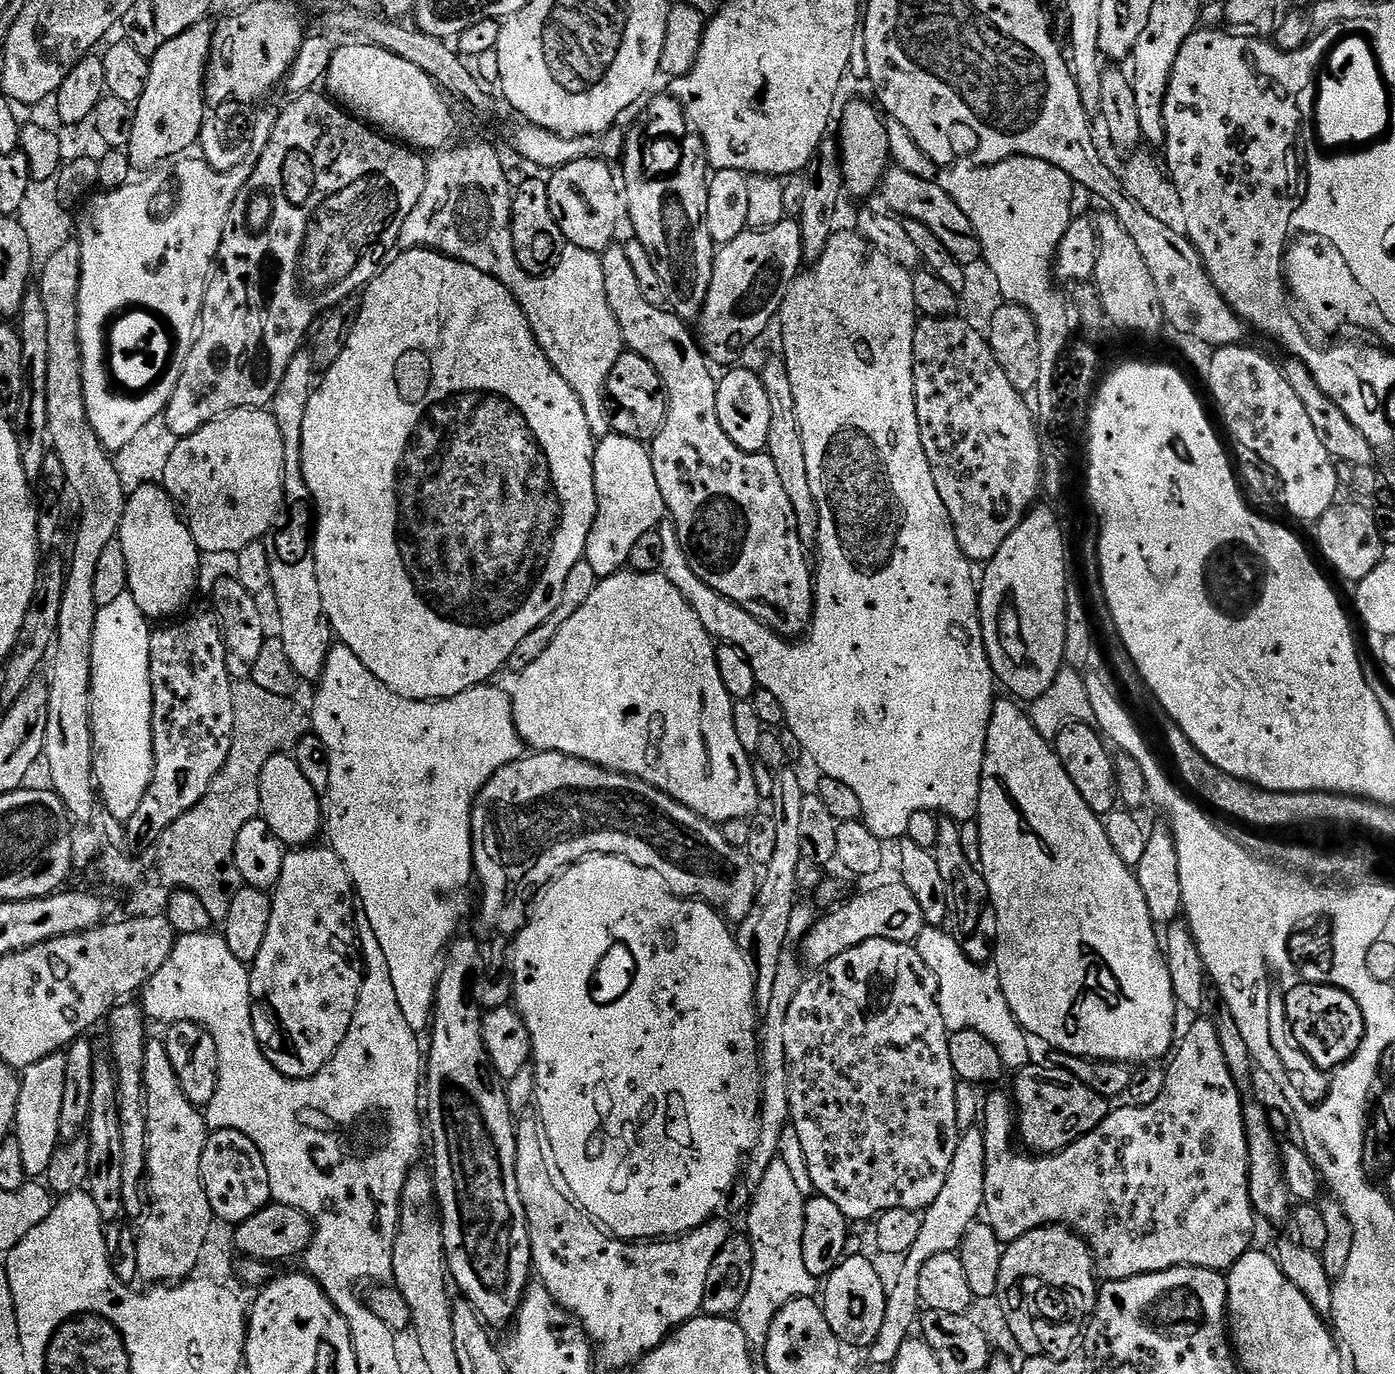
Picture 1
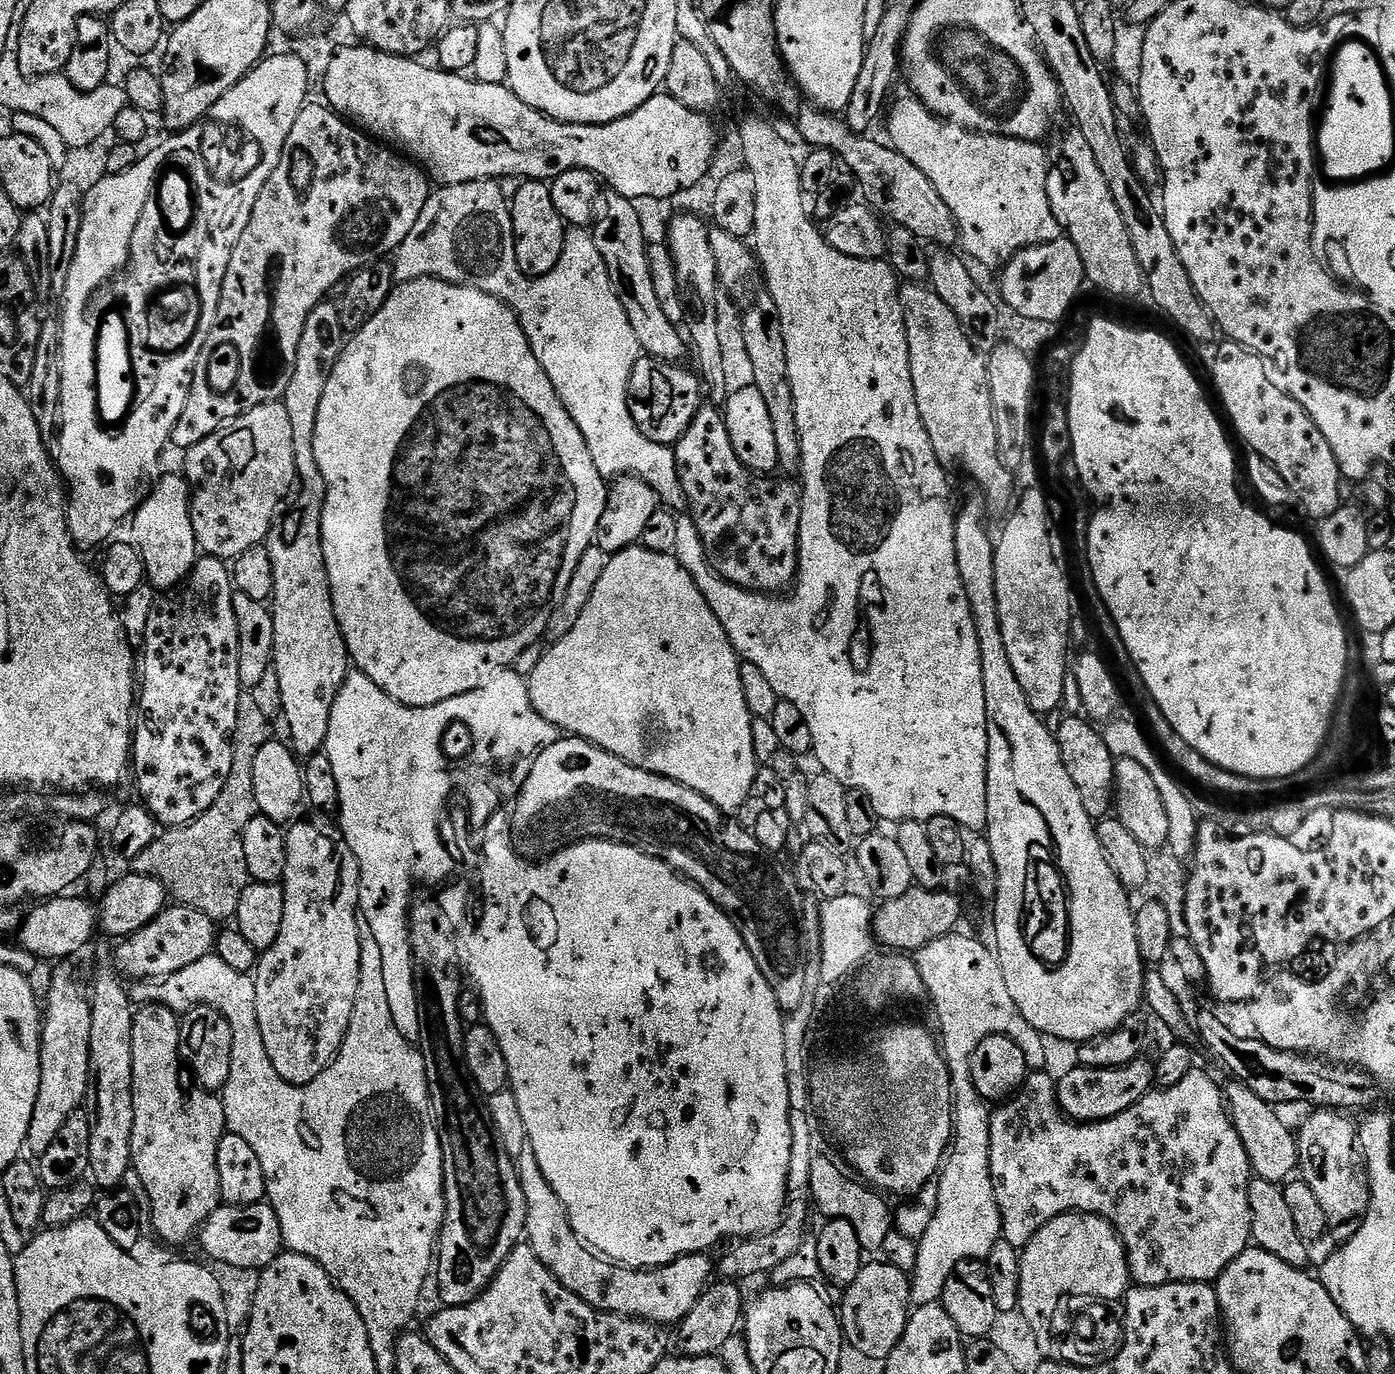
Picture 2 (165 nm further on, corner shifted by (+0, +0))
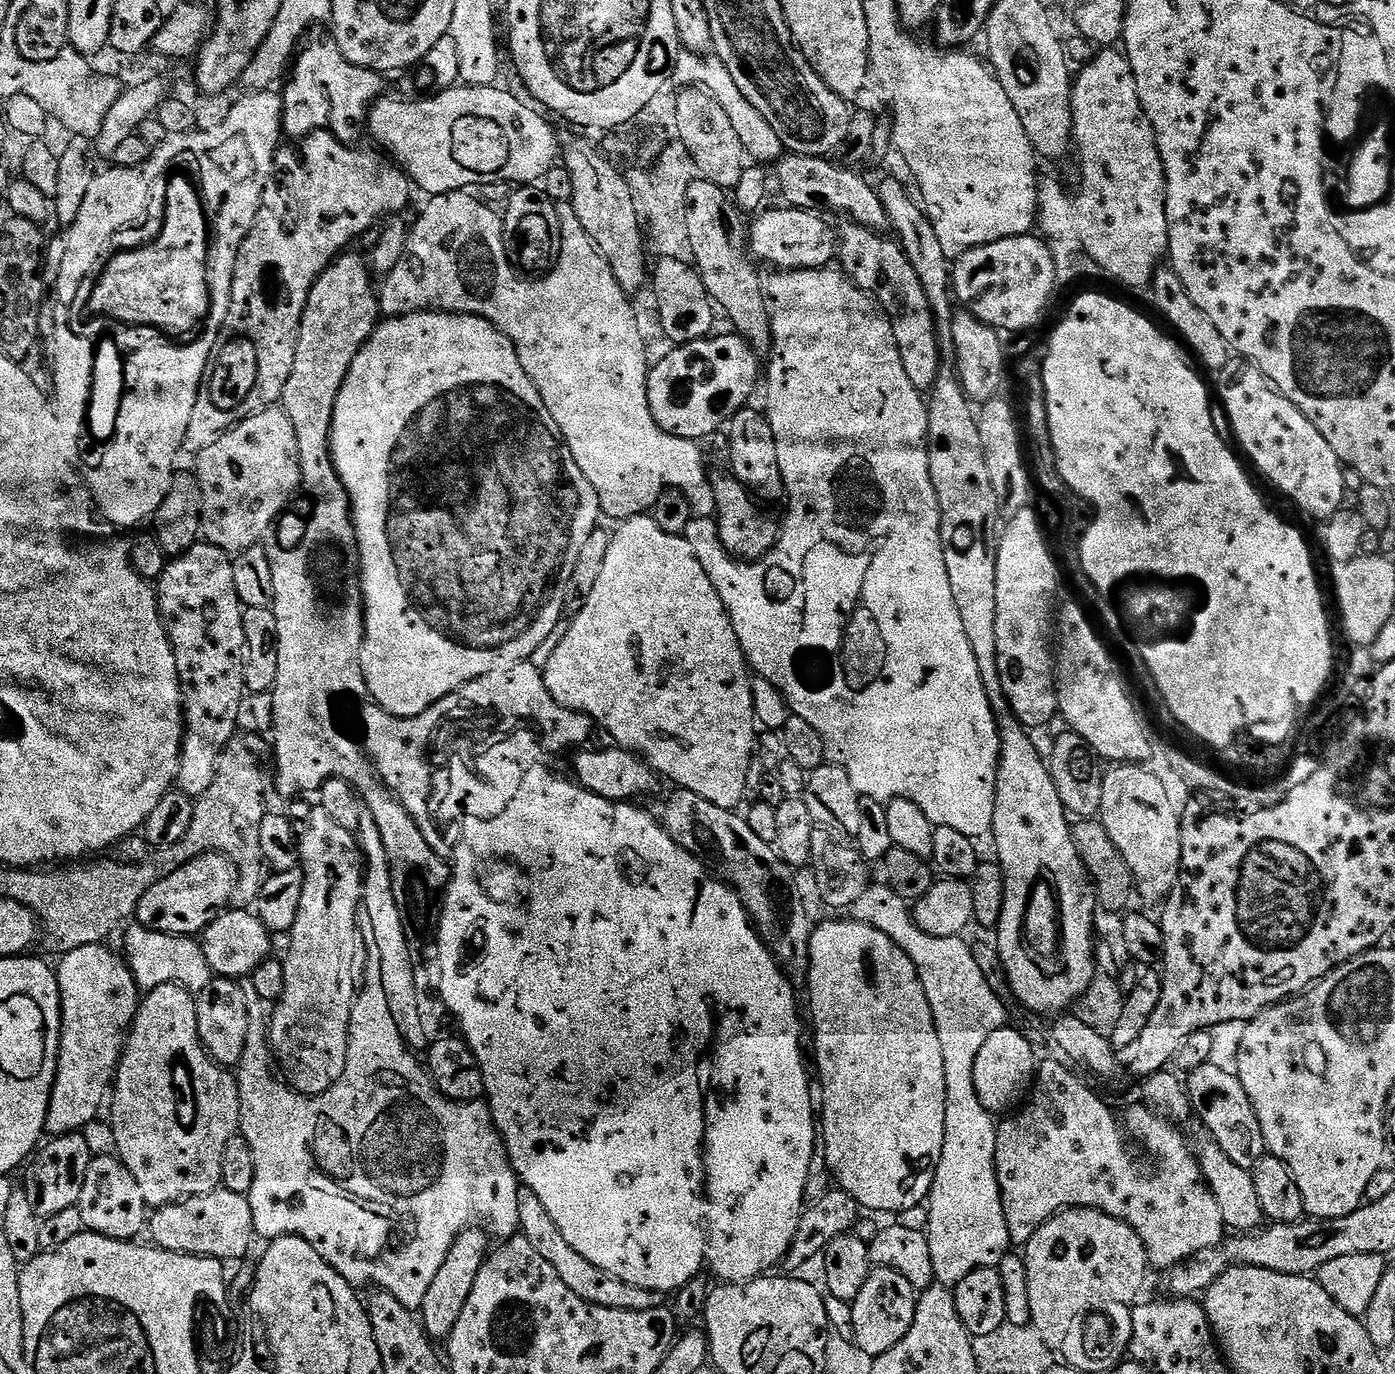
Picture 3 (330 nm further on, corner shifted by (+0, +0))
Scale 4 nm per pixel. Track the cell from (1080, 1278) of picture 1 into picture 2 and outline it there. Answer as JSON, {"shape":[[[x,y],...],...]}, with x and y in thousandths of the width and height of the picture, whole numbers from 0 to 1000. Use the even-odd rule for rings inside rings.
{"shape":[[[762,882],[756,885],[747,895],[741,898],[740,903],[730,912],[731,915],[731,948],[730,955],[732,958],[742,958],[745,955],[754,955],[757,943],[768,940],[773,946],[786,945],[789,948],[794,946],[805,947],[806,941],[810,937],[809,917],[806,913],[806,905],[803,903],[799,894],[789,885],[779,882]]]}

